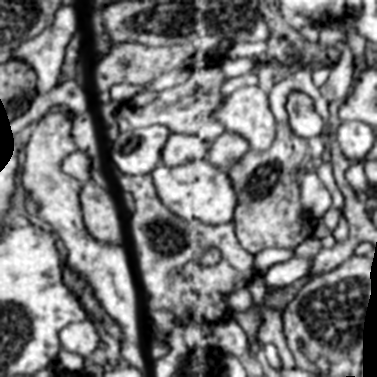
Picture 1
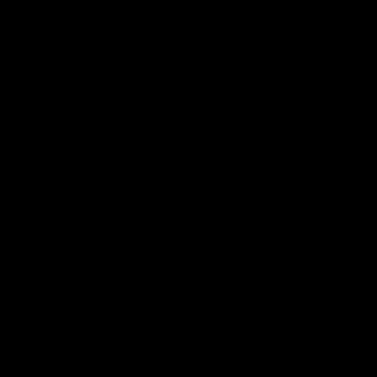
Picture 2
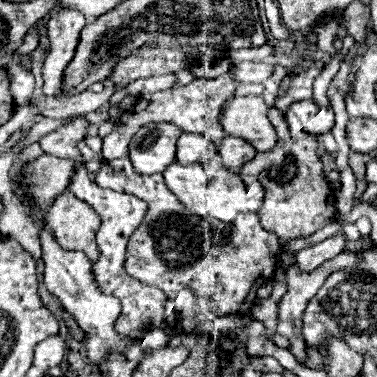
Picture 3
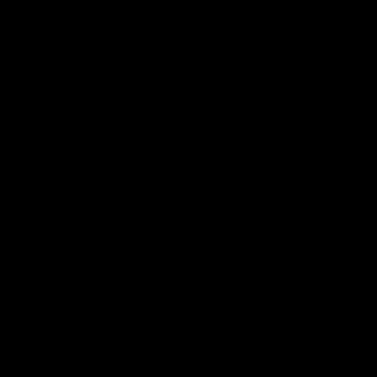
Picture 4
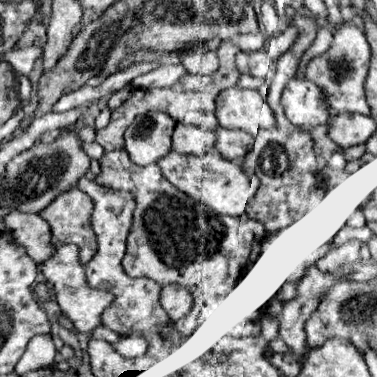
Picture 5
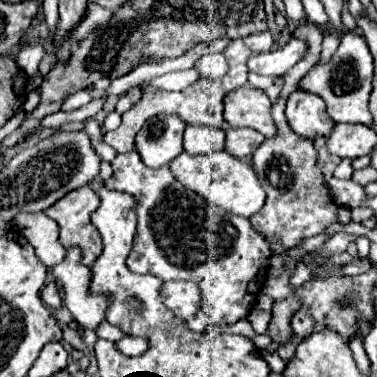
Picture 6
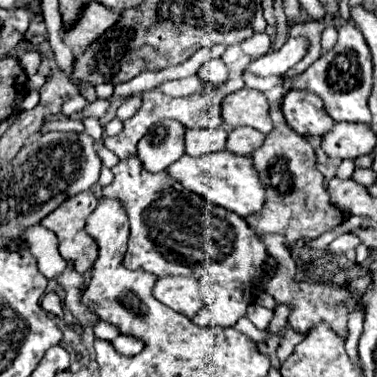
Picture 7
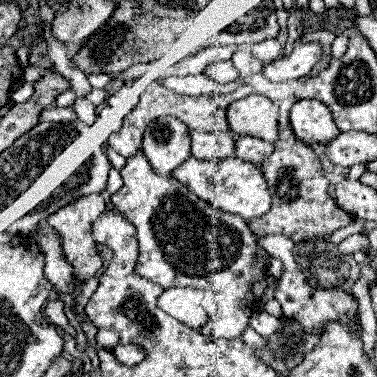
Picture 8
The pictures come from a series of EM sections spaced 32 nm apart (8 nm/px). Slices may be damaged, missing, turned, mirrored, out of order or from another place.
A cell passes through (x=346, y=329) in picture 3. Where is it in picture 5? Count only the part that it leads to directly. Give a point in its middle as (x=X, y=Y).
(x=361, y=312)

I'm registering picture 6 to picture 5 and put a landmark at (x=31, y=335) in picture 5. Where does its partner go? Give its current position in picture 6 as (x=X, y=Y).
(x=43, y=339)

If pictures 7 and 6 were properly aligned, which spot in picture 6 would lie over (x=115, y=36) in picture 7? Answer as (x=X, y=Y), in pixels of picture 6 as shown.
(x=113, y=32)

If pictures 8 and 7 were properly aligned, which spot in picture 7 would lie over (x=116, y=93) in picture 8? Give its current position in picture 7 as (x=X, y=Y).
(x=123, y=105)

